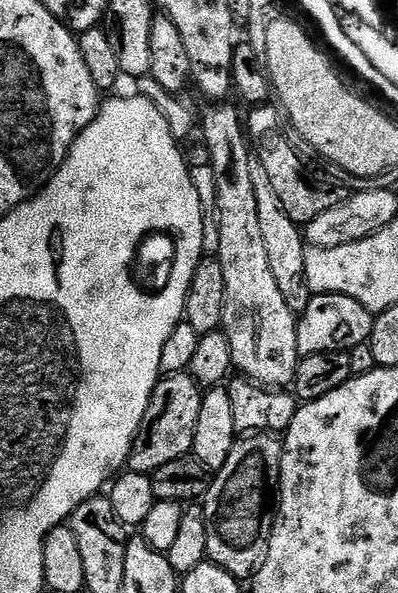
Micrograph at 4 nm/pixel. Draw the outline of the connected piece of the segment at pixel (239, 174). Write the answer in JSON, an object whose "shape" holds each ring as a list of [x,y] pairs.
{"shape":[[[211,104],[207,111],[201,114],[201,128],[203,124],[202,145],[206,146],[211,154],[211,171],[215,177],[215,187],[217,188],[217,204],[215,213],[217,215],[217,225],[219,228],[219,252],[218,259],[221,268],[225,268],[225,308],[223,309],[223,325],[221,327],[229,340],[229,348],[233,348],[233,367],[242,377],[250,378],[252,382],[258,382],[260,386],[268,388],[287,388],[294,383],[295,373],[298,370],[300,361],[299,349],[297,348],[297,315],[291,311],[289,304],[285,304],[285,296],[281,296],[281,288],[277,288],[277,280],[273,276],[273,271],[269,269],[269,255],[265,253],[265,239],[261,237],[261,227],[257,221],[257,192],[253,192],[253,171],[249,169],[249,160],[253,157],[251,144],[247,140],[244,119],[239,118],[239,114],[231,104]]]}

